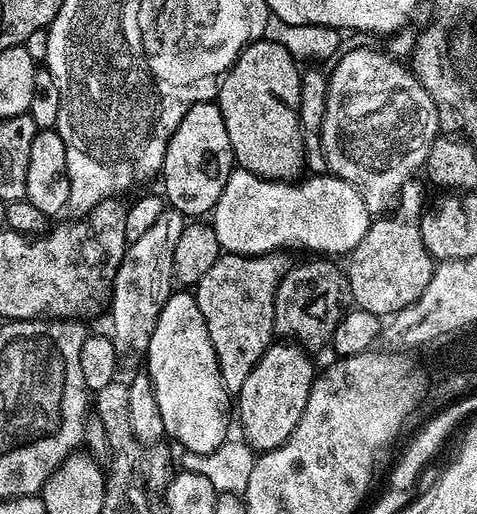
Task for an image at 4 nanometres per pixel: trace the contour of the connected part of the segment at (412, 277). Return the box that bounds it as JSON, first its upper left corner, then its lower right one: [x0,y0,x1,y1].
[346,181,434,319]

